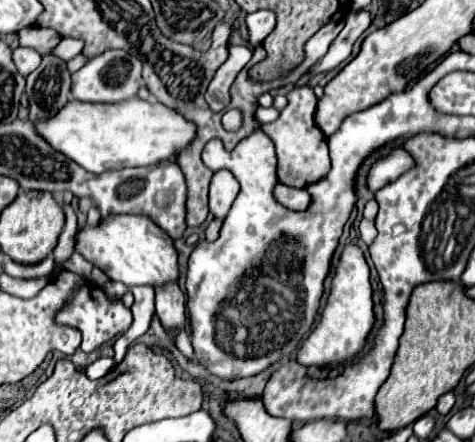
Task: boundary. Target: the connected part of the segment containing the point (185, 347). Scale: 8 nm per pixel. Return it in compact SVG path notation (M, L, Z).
M181 330L177 334L177 348L183 352L183 356L187 360L195 360L195 354L193 354L193 346L191 346L191 338L187 334L187 330Z

